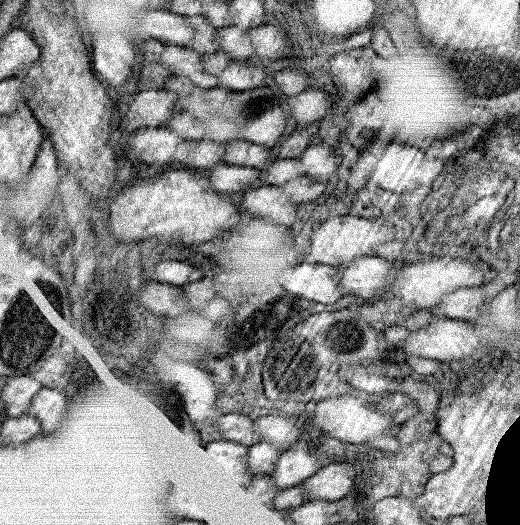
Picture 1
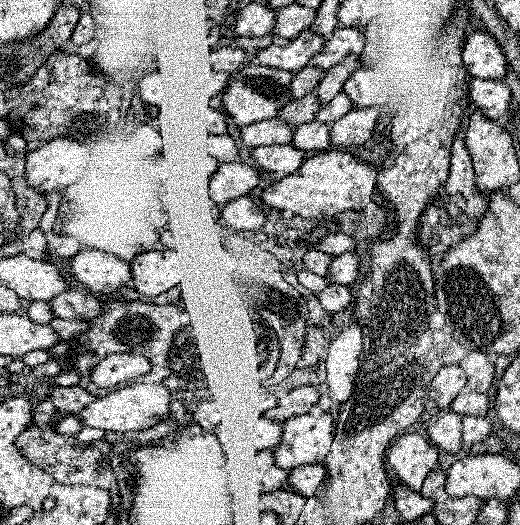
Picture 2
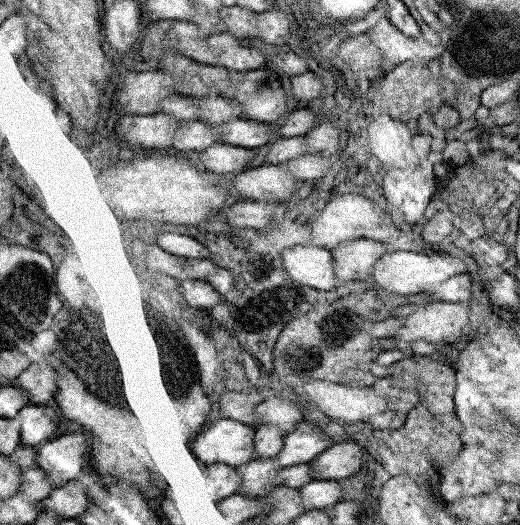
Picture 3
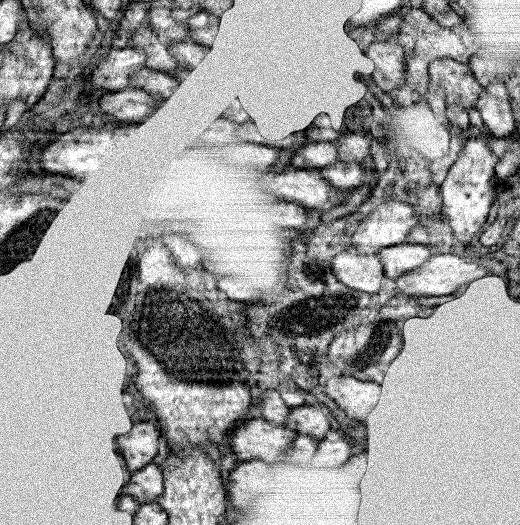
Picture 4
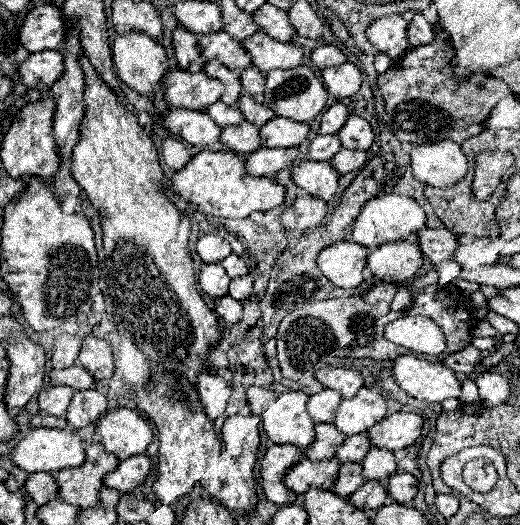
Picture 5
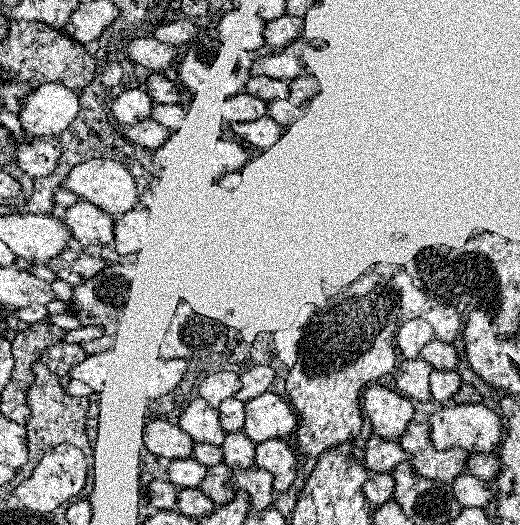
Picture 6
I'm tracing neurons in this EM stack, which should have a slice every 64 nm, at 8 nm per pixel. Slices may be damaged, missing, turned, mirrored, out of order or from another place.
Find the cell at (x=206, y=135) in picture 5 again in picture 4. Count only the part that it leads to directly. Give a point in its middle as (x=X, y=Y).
(x=127, y=105)

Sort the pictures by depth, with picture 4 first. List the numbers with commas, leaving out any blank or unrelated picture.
4, 3, 6, 1, 2, 5

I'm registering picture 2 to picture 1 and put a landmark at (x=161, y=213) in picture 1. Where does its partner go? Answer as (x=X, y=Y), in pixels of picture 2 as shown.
(x=353, y=191)

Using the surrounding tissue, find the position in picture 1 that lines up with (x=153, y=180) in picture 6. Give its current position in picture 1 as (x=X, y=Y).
(x=288, y=236)

